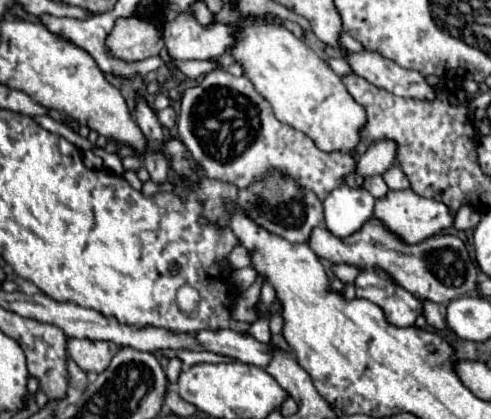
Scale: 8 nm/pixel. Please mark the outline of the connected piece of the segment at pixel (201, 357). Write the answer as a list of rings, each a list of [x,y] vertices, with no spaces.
[[[159,351],[159,355],[165,355],[165,357],[179,357],[183,361],[182,370],[185,371],[191,367],[191,365],[197,365],[197,363],[223,363],[223,361],[233,361],[229,357],[221,357],[221,355],[215,355],[215,353],[207,353],[207,351]]]

